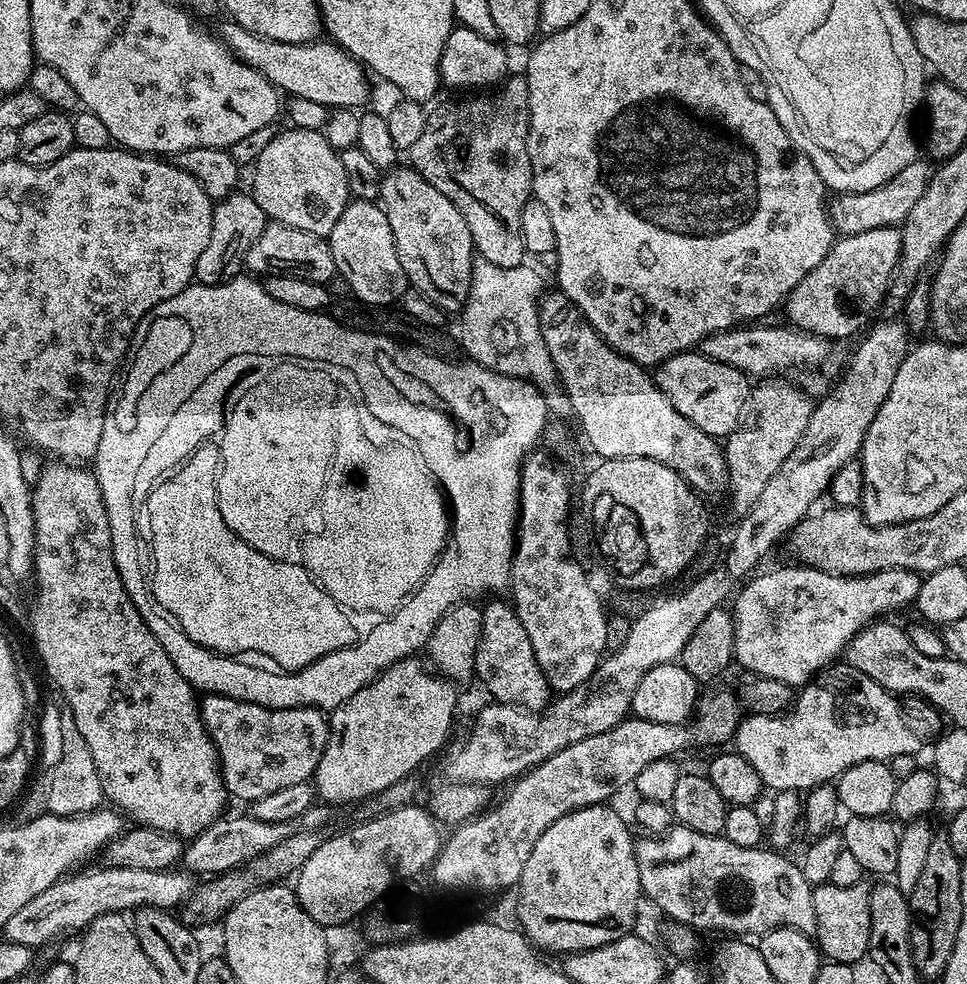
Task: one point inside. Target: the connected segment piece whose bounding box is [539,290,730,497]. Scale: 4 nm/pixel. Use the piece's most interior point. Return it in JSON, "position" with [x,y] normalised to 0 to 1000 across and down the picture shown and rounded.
{"position":[643,418]}

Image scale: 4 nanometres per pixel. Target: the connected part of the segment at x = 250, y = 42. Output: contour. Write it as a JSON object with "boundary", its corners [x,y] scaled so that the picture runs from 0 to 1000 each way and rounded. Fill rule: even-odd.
{"boundary":[[[243,22],[235,23],[229,26],[226,36],[240,52],[240,56],[267,71],[267,75],[274,77],[291,95],[299,93],[299,99],[332,105],[340,112],[368,112],[373,109],[371,106],[380,104],[382,74],[371,61],[367,61],[350,46],[342,43],[287,43],[283,39],[263,35]]]}

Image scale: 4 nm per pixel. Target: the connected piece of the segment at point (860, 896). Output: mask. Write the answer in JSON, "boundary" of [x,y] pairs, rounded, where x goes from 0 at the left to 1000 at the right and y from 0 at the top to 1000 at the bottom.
{"boundary":[[[890,896],[884,898],[883,900],[862,900],[861,898],[845,898],[841,901],[840,912],[842,913],[842,933],[844,934],[844,950],[842,952],[843,958],[846,960],[849,968],[857,977],[866,976],[867,978],[871,978],[872,980],[880,980],[882,982],[888,981],[888,976],[891,977],[897,973],[898,970],[898,958],[900,957],[900,911],[901,905],[899,899],[897,897]]]}

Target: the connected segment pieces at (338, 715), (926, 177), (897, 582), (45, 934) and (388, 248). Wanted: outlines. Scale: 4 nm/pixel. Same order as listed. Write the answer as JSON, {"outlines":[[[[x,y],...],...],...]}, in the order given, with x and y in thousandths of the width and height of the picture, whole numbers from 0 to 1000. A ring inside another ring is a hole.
{"outlines":[[[[429,666],[407,673],[398,683],[374,697],[370,705],[354,713],[354,717],[342,721],[339,728],[339,753],[325,790],[326,802],[332,814],[351,819],[366,813],[374,815],[380,811],[388,811],[395,803],[407,799],[407,795],[423,792],[433,776],[441,775],[462,754],[467,731],[472,728],[472,699],[467,696],[471,694],[464,688],[452,685],[434,670],[433,666]]],[[[945,161],[940,169],[932,176],[927,177],[918,186],[910,190],[881,193],[870,196],[869,199],[857,206],[857,223],[861,231],[870,238],[882,240],[883,237],[895,237],[896,234],[928,231],[940,220],[949,202],[961,188],[965,180],[967,170],[958,161]]],[[[826,575],[827,577],[802,577],[799,581],[794,581],[791,585],[782,583],[777,586],[768,595],[769,598],[765,602],[765,607],[761,610],[761,618],[759,617],[759,629],[761,632],[761,665],[760,674],[771,683],[779,683],[785,687],[792,689],[805,689],[805,693],[813,693],[816,697],[830,697],[843,688],[849,679],[855,679],[857,675],[866,670],[865,667],[874,662],[878,651],[885,646],[889,639],[895,638],[898,634],[903,633],[913,622],[918,622],[921,618],[935,618],[946,615],[949,608],[949,600],[953,588],[952,582],[942,581],[936,577],[917,577],[911,581],[899,581],[897,585],[860,585],[857,581],[851,581],[845,577],[837,577],[835,575]]],[[[95,881],[69,889],[56,900],[43,904],[39,913],[31,913],[31,917],[27,917],[27,921],[23,921],[23,925],[19,925],[10,937],[6,937],[2,945],[3,954],[28,959],[30,963],[40,965],[44,959],[50,959],[61,951],[70,951],[73,947],[86,948],[91,939],[97,937],[97,933],[111,927],[132,929],[146,921],[185,924],[185,919],[192,918],[203,902],[204,891],[194,884]]],[[[365,202],[356,210],[337,243],[345,258],[351,284],[360,288],[361,295],[373,305],[369,305],[373,310],[405,311],[422,296],[424,290],[407,250],[407,234],[403,234],[403,226],[399,226],[399,217],[392,206]]]]}

